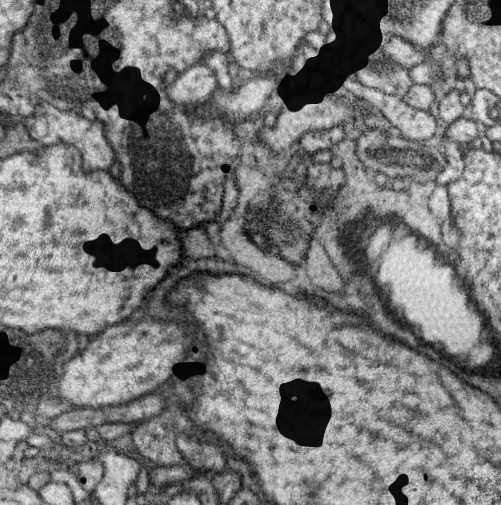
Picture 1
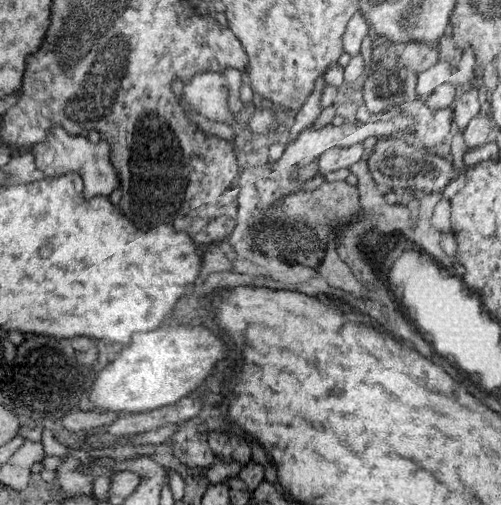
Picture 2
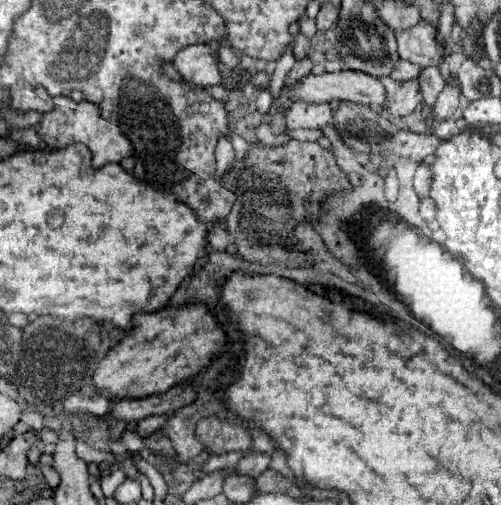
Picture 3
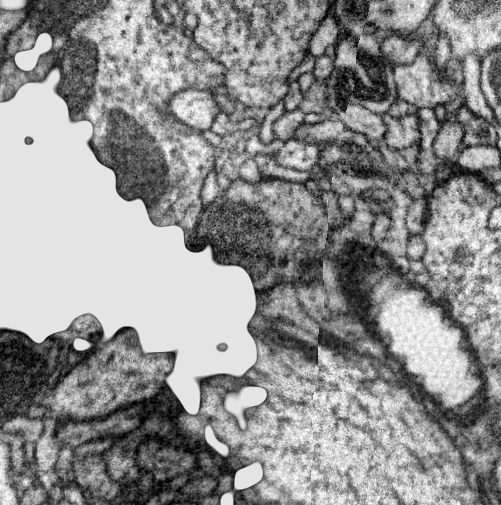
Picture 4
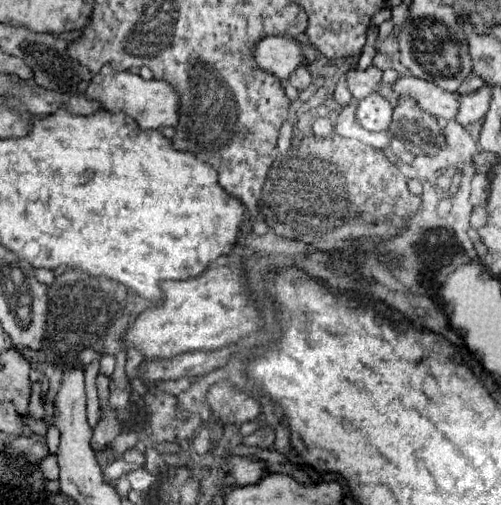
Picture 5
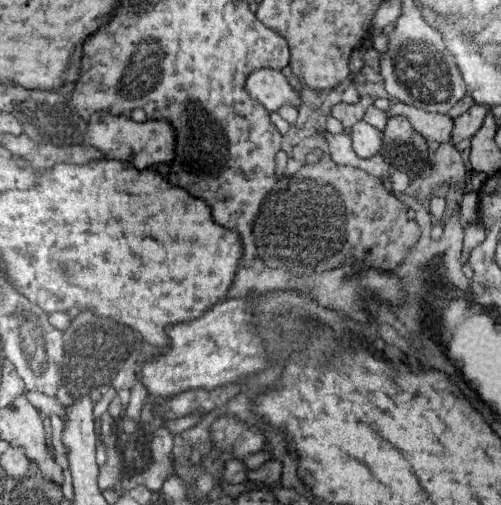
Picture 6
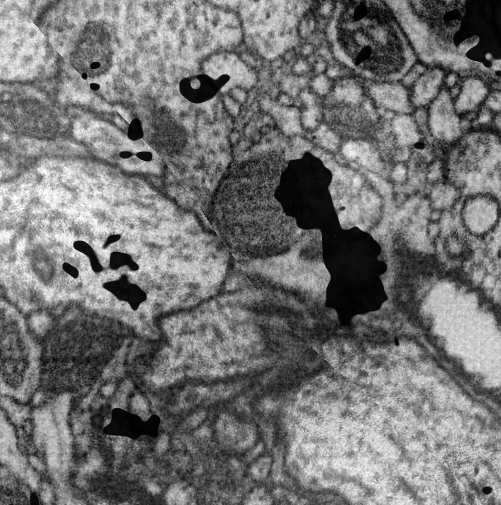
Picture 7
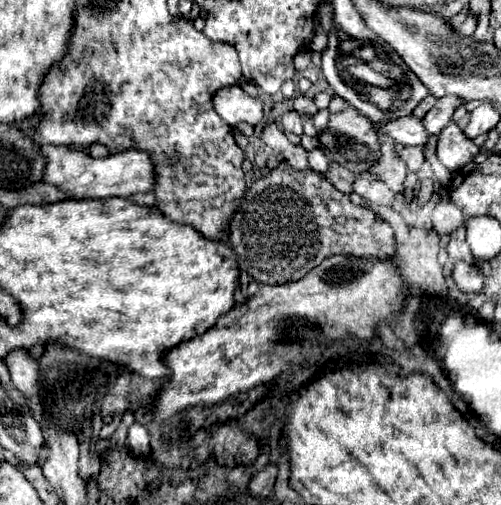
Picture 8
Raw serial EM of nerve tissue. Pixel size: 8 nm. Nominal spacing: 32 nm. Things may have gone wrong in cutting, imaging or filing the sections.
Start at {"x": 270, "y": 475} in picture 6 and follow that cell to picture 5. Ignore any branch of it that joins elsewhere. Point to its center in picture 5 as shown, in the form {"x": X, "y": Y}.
{"x": 263, "y": 438}

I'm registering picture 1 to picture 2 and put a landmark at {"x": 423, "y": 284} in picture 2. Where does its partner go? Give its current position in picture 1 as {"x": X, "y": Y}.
{"x": 413, "y": 276}

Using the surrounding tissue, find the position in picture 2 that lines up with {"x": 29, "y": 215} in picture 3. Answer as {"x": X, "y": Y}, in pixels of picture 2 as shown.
{"x": 21, "y": 245}

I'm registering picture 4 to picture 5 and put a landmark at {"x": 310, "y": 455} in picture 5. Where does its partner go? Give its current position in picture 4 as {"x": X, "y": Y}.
{"x": 259, "y": 495}

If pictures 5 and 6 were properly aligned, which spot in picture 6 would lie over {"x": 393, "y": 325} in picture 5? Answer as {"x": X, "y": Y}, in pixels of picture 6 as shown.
{"x": 389, "y": 358}

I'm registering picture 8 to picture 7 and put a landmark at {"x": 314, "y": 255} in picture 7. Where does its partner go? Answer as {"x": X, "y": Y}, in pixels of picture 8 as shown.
{"x": 333, "y": 280}

